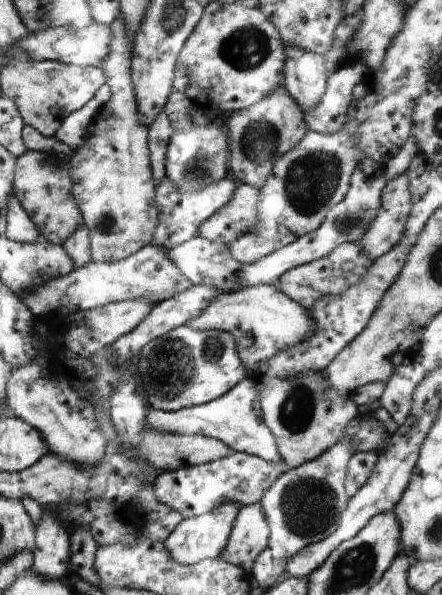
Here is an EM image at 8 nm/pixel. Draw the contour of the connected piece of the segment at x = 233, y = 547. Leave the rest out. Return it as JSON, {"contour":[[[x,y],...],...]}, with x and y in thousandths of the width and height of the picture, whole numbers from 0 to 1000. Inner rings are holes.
{"contour":[[[588,844],[552,850],[543,854],[500,936],[566,965],[581,938],[609,919],[609,901],[600,852]]]}

